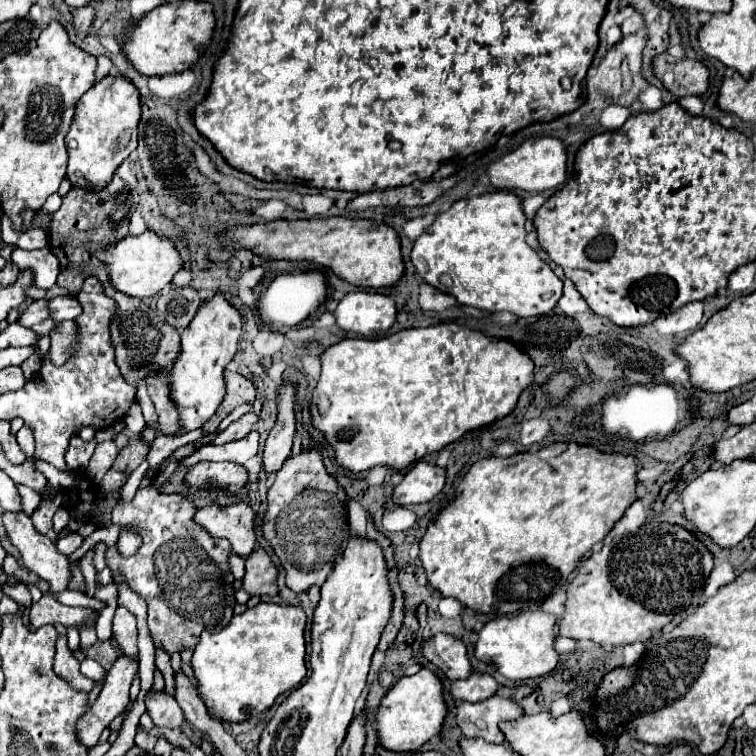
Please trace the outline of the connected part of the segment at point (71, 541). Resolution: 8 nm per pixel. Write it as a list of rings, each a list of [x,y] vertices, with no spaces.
[[[73,532],[73,534],[65,536],[65,538],[59,538],[59,540],[57,540],[57,546],[59,546],[59,550],[61,550],[61,552],[65,552],[65,554],[71,554],[71,552],[75,552],[77,548],[81,548],[83,540],[85,540],[85,538],[83,538],[81,534]]]

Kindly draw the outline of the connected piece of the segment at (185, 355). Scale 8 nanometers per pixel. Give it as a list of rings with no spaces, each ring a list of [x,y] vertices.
[[[215,292],[211,300],[203,302],[181,336],[181,354],[171,368],[171,398],[179,408],[183,432],[201,428],[221,404],[225,396],[225,382],[223,370],[233,360],[237,352],[237,342],[241,336],[241,314],[229,300]]]

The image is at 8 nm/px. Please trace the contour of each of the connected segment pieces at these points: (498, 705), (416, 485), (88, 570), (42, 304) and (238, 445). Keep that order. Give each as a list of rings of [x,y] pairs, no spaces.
[[[491,696],[483,702],[461,702],[457,706],[457,724],[467,738],[483,738],[491,744],[503,744],[505,736],[499,730],[499,722],[517,720],[523,716],[523,708],[501,696]]]
[[[421,460],[407,472],[403,482],[395,486],[393,500],[399,506],[429,502],[443,490],[445,480],[447,480],[445,468]]]
[[[89,550],[84,557],[88,558],[91,556],[91,562],[78,562],[78,566],[85,578],[86,587],[87,591],[86,594],[88,596],[94,597],[94,592],[95,592],[95,586],[94,586],[94,580],[96,576],[96,570],[93,567],[93,557],[94,553],[92,550]]]
[[[41,298],[41,300],[31,302],[31,304],[25,308],[25,312],[19,316],[19,322],[21,322],[23,326],[31,328],[33,324],[39,324],[39,322],[43,322],[43,320],[47,320],[47,318],[49,318],[47,300]]]
[[[249,432],[245,438],[241,440],[233,440],[227,442],[223,446],[203,446],[201,450],[197,450],[191,456],[185,458],[181,465],[181,469],[192,467],[197,462],[235,462],[235,464],[245,464],[247,460],[251,460],[257,454],[257,444],[259,444],[259,432]]]

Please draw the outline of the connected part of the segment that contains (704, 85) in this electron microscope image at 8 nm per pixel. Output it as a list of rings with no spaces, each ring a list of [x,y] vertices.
[[[661,54],[653,60],[655,76],[677,98],[695,94],[701,96],[709,88],[709,70],[697,60],[677,60],[671,54]]]

